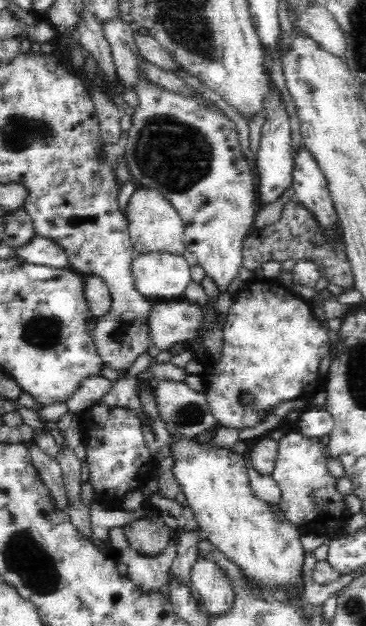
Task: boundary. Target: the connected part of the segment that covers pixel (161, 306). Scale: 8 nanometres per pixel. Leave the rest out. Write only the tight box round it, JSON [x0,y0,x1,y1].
[147,300,202,350]

